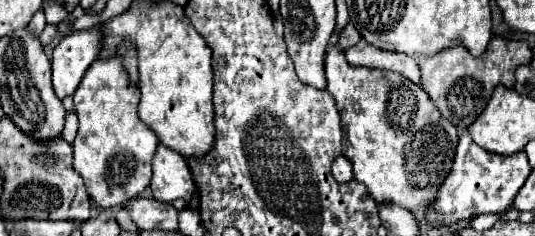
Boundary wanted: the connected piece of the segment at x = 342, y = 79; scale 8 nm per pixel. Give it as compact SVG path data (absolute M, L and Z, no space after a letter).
M332 46L332 48L328 50L328 54L326 54L326 78L328 78L328 88L326 88L326 90L334 96L336 106L338 106L338 112L340 112L340 120L342 120L342 132L344 132L342 154L352 160L354 178L366 184L368 192L372 194L372 198L374 198L376 202L392 202L392 204L404 206L404 208L408 208L408 210L428 204L428 200L432 200L432 196L436 194L436 188L444 182L444 176L448 176L448 172L450 172L450 168L452 168L454 150L456 150L456 144L458 144L458 130L456 130L456 126L450 124L446 118L442 118L440 110L432 104L432 100L428 98L428 94L426 94L418 84L410 82L408 78L404 78L404 76L398 74L398 72L376 70L376 68L364 68L364 66L352 66L352 64L348 64L346 54L344 54L344 50L342 50L340 46Z

